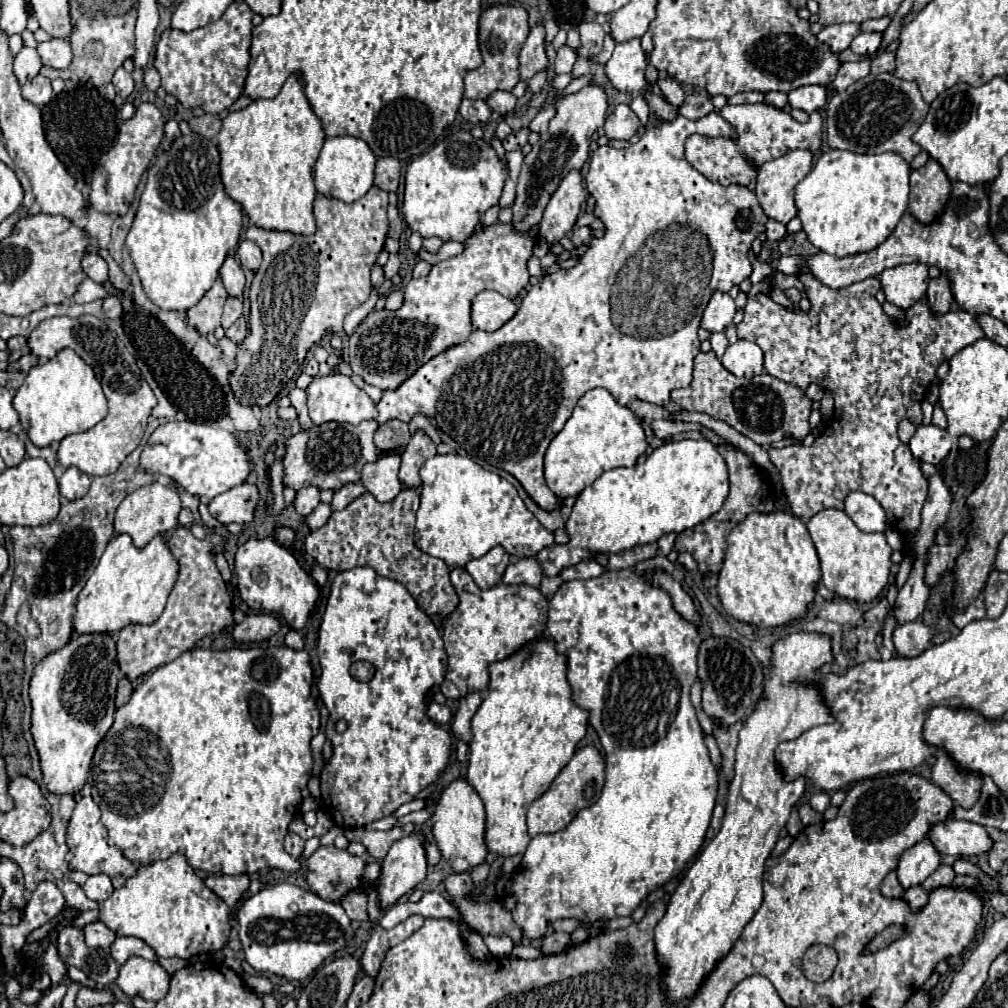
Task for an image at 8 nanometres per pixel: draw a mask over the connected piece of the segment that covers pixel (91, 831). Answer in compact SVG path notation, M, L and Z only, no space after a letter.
M82 796L76 802L72 820L68 824L66 842L72 852L72 860L68 862L68 868L80 870L86 874L108 874L110 878L114 878L114 876L130 878L132 874L136 874L136 866L130 860L126 860L124 854L116 846L110 846L106 840L108 840L108 830L100 820L100 808L94 804L92 796Z

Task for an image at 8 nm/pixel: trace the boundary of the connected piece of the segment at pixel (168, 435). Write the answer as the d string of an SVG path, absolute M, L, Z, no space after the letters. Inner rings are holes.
M190 420L166 422L158 426L140 454L140 468L150 474L172 478L186 492L212 500L214 496L244 484L252 466L246 448L236 442L236 436L226 430L216 430Z

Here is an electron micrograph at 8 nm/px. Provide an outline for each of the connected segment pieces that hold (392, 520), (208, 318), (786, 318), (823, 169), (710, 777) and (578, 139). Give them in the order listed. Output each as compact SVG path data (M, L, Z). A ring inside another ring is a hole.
M404 488L394 502L380 504L372 494L362 494L340 512L332 512L328 522L306 536L306 552L326 570L344 572L356 566L372 566L380 576L392 578L406 586L416 604L428 616L448 616L458 606L458 596L450 584L450 568L414 544L414 522L420 496Z
M216 280L214 286L206 292L206 296L194 308L188 310L188 324L204 336L212 334L216 330L216 326L220 326L220 316L222 316L226 298L228 298L228 294L226 294L222 282Z
M806 270L800 274L800 280L804 282L806 296L812 304L808 312L788 310L774 302L770 296L758 294L748 298L744 320L738 324L738 338L756 342L764 350L764 368L770 376L794 384L802 390L814 382L834 396L834 418L824 434L814 440L814 444L804 450L796 450L796 444L768 450L772 464L782 474L782 486L788 504L798 518L808 522L824 508L842 510L844 498L854 490L870 494L882 504L890 528L902 536L904 552L914 556L910 536L920 526L920 510L926 502L928 482L922 476L920 464L914 460L908 446L900 442L898 424L906 418L908 406L920 400L920 394L926 394L930 382L936 378L936 366L952 358L968 344L984 338L984 332L978 326L976 316L964 310L932 314L926 296L904 310L904 324L900 324L898 320L884 314L880 302L876 300L876 292L880 290L878 278L866 278L840 290L830 290Z
M830 150L822 154L812 172L796 186L796 208L798 218L802 218L802 230L818 250L838 258L874 250L892 234L902 214L908 210L908 192L910 192L908 176L910 176L908 162L894 152L870 156L846 150Z
M606 570L602 576L598 578L590 578L590 580L570 580L564 582L556 596L550 600L550 608L548 608L548 634L554 640L556 652L566 656L566 678L568 684L572 686L572 700L590 712L590 724L594 726L594 730L600 736L602 748L606 752L606 784L602 790L602 796L598 798L596 804L582 808L576 818L564 828L558 830L554 834L536 834L524 856L520 866L514 872L514 882L512 882L512 894L506 898L504 896L498 898L498 902L504 906L506 910L512 914L514 922L518 924L518 928L522 930L522 934L530 940L540 940L548 934L550 924L562 918L576 918L580 922L592 924L596 920L612 920L618 916L630 916L642 900L646 900L646 896L664 886L666 882L670 882L672 878L676 878L688 864L690 860L698 854L698 850L702 848L704 842L704 834L710 826L710 818L712 818L712 810L716 804L716 796L718 796L718 770L714 768L708 748L704 744L702 738L702 728L698 724L696 718L696 708L690 702L690 686L696 680L696 654L698 654L698 646L702 642L698 628L684 620L672 606L670 594L658 586L652 586L650 580L646 576L636 574L634 570Z
M592 84L582 88L576 94L562 96L556 102L556 116L550 120L550 126L544 134L540 134L540 140L532 146L532 152L524 156L522 170L518 176L516 186L516 200L512 204L512 230L520 234L530 234L534 226L540 224L542 212L550 200L550 196L556 192L560 180L570 170L582 170L590 156L590 142L592 134L604 124L606 120L606 94L600 86Z

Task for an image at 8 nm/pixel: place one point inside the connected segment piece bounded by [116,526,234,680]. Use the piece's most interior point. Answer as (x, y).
(198, 605)

